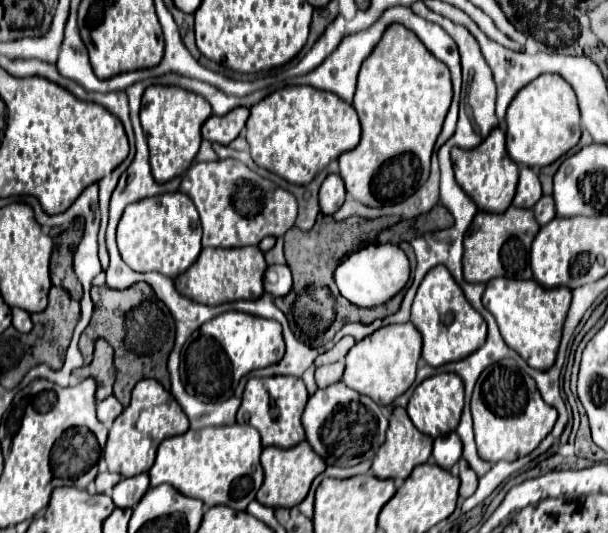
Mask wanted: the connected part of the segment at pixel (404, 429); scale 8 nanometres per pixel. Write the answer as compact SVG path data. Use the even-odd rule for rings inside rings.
M395 406L393 408L393 414L391 414L391 420L389 420L389 430L387 430L387 440L385 444L377 450L375 458L373 458L373 466L371 466L371 474L377 476L377 478L401 478L405 480L411 470L419 464L425 464L429 462L431 458L431 450L433 450L433 438L431 436L425 436L423 432L419 432L409 414L405 412L405 408L399 408Z

